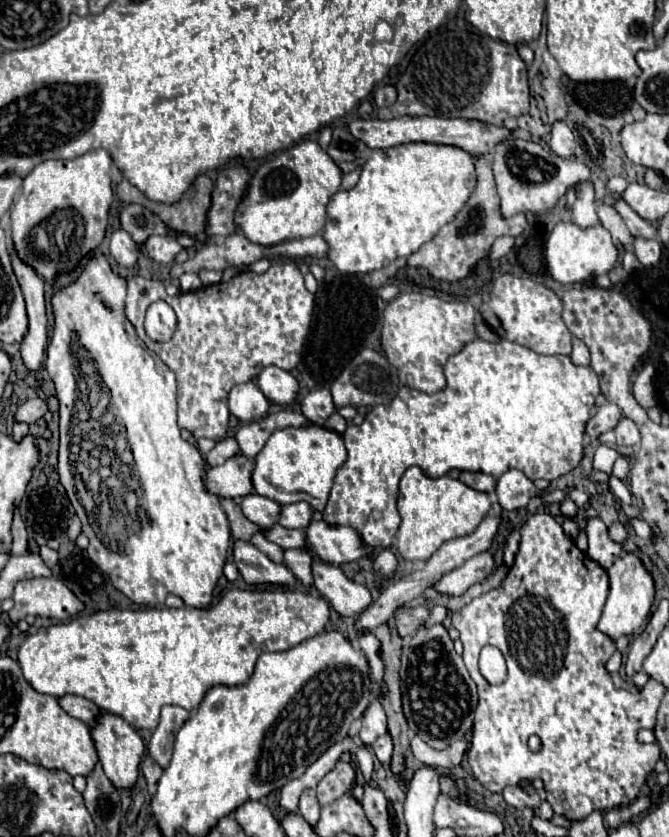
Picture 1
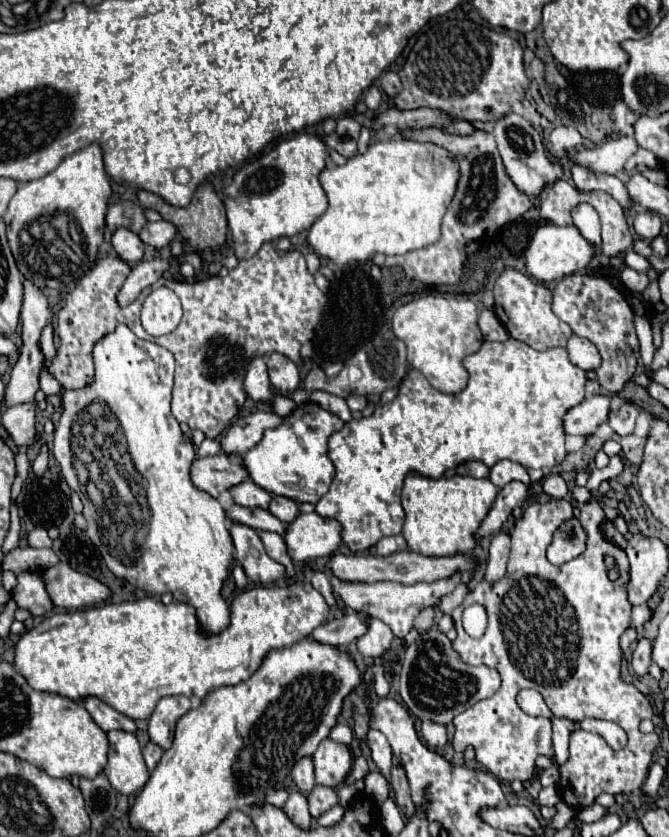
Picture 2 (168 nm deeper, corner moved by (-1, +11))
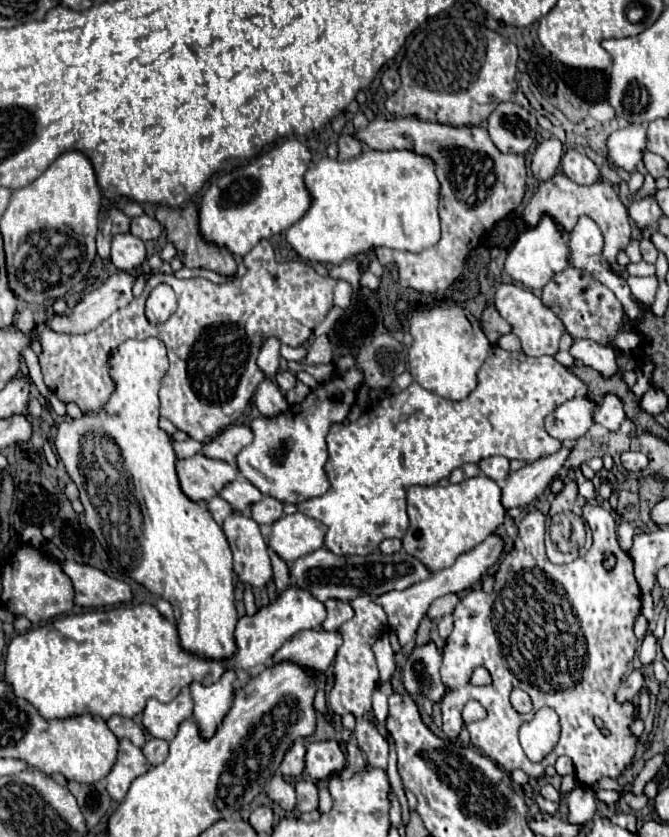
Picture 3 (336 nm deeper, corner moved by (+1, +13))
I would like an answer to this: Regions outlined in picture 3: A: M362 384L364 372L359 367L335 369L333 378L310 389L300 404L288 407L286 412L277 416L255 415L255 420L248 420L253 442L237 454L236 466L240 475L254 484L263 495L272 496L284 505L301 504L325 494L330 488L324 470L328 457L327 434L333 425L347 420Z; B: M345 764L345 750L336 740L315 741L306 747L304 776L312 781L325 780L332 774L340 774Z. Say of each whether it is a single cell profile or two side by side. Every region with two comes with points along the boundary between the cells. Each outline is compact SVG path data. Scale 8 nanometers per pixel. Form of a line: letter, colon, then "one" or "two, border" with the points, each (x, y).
A: one
B: one

